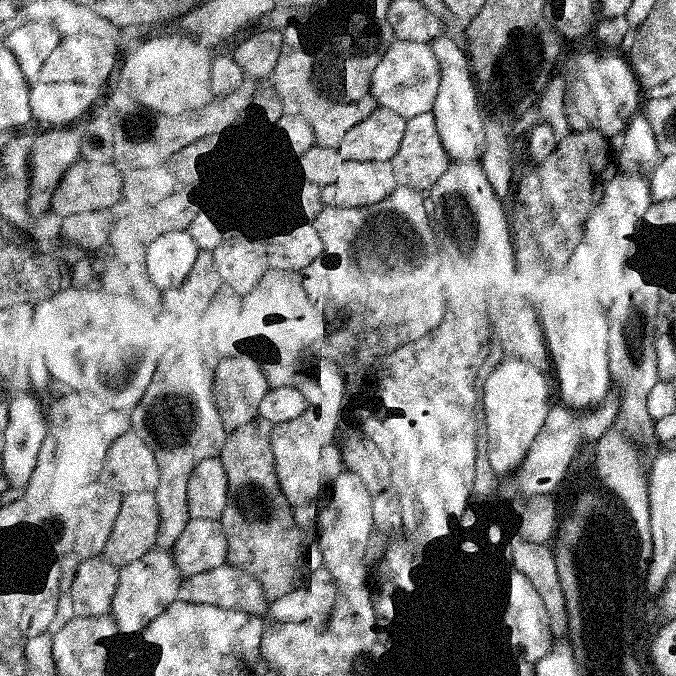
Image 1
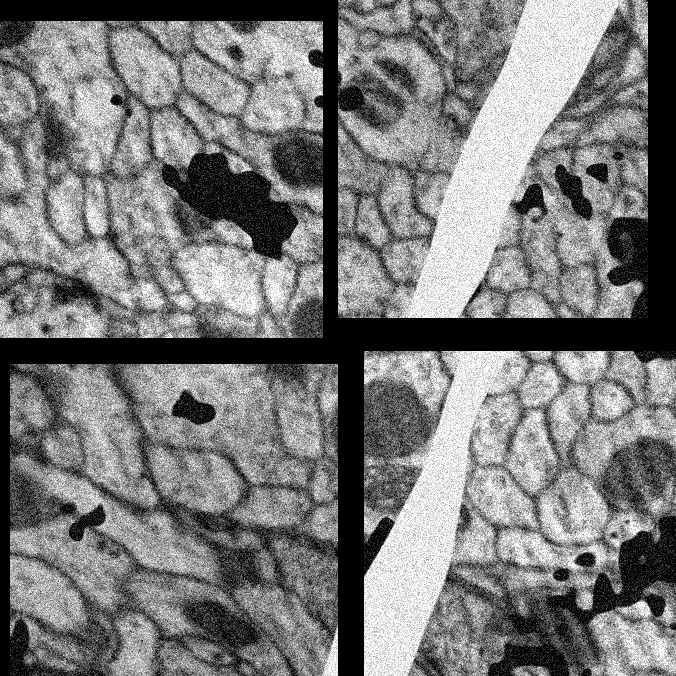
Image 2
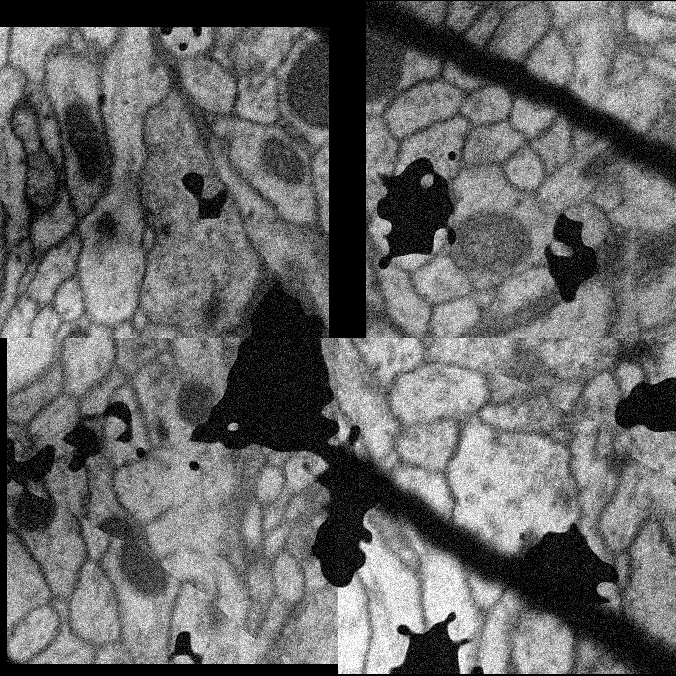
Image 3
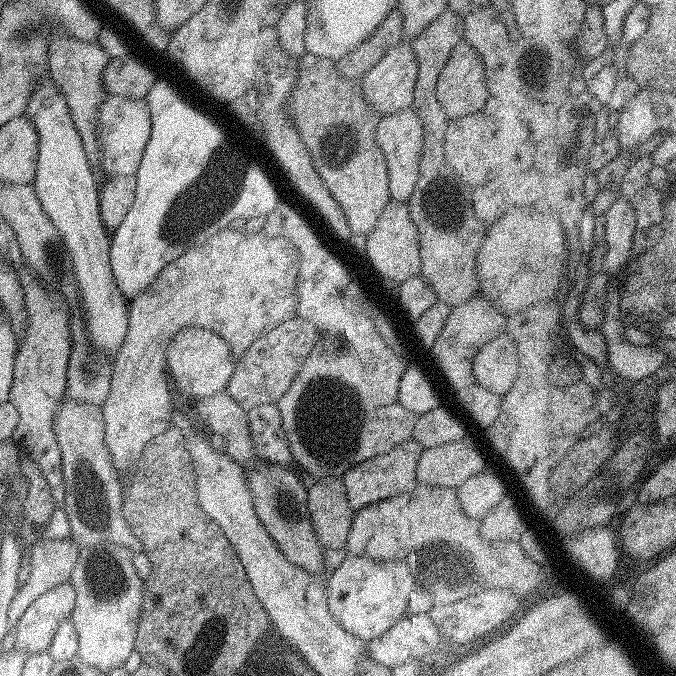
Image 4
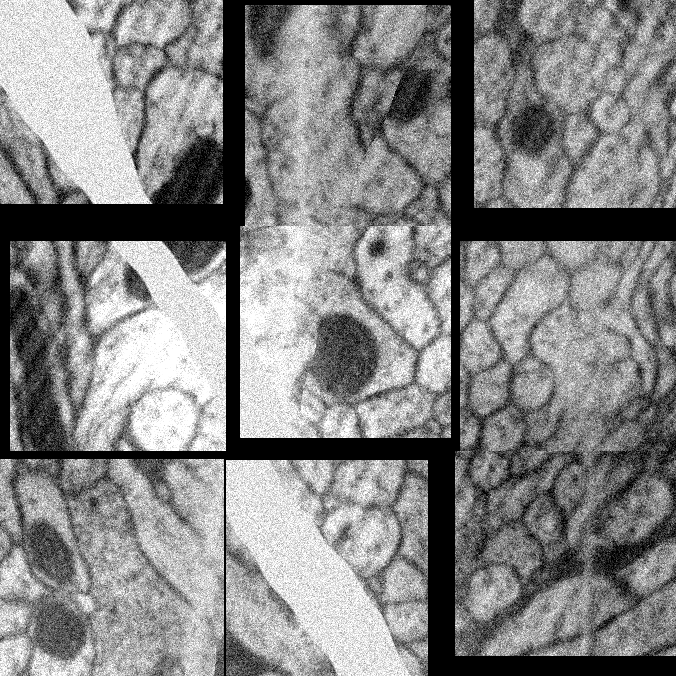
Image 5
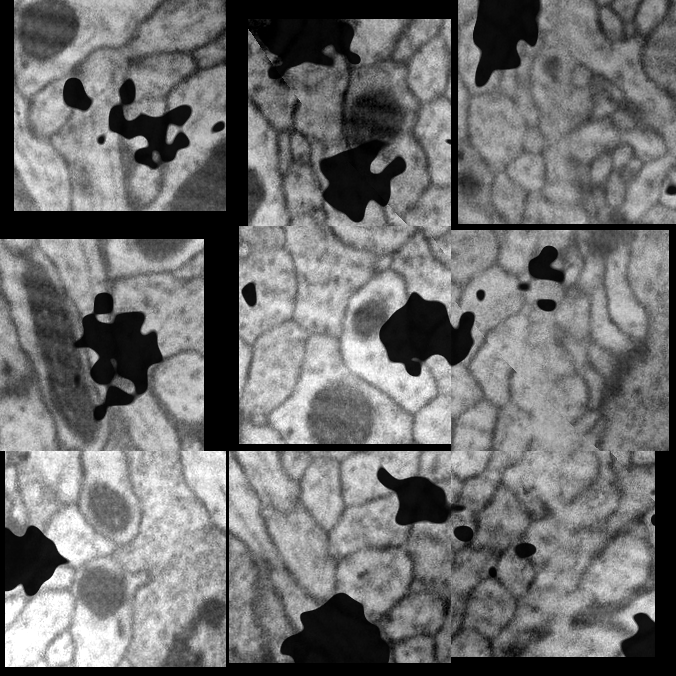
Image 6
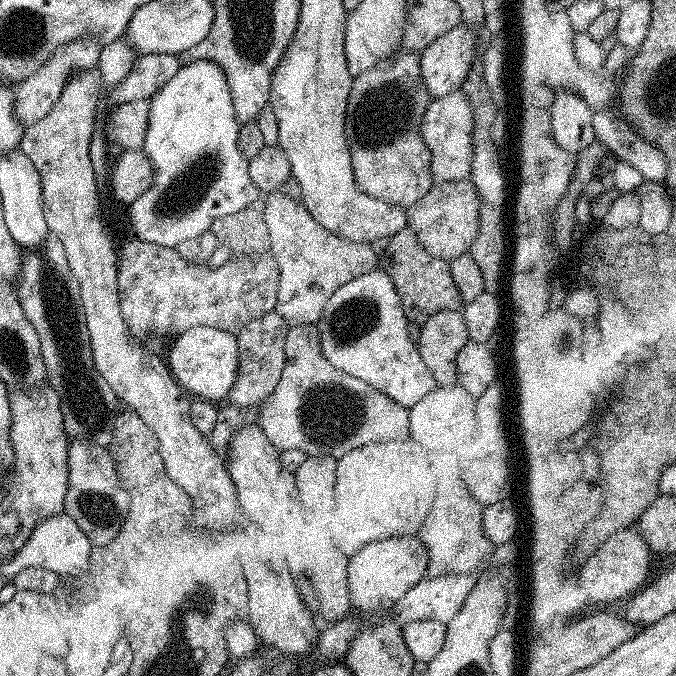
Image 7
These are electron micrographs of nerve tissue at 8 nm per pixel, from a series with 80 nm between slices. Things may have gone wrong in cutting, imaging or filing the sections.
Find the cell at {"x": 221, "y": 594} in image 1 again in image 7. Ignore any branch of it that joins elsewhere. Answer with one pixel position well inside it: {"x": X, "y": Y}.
{"x": 432, "y": 14}

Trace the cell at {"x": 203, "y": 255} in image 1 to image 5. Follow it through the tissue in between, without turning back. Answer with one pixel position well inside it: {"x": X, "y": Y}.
{"x": 538, "y": 289}

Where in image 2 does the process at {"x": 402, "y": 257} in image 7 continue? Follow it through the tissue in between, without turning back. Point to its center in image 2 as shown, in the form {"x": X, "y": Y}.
{"x": 310, "y": 321}

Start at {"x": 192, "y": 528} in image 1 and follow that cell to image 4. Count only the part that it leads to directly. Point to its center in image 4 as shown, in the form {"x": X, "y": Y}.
{"x": 390, "y": 85}

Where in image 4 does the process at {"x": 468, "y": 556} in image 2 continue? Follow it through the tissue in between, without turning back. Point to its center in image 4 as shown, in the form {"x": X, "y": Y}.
{"x": 282, "y": 503}

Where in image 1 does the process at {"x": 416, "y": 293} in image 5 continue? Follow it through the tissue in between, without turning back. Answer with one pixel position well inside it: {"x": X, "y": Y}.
{"x": 282, "y": 403}

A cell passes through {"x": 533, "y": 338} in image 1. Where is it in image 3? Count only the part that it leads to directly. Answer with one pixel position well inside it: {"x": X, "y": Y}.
{"x": 214, "y": 90}

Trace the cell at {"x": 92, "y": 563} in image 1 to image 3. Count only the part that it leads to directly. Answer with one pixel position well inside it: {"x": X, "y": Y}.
{"x": 134, "y": 344}

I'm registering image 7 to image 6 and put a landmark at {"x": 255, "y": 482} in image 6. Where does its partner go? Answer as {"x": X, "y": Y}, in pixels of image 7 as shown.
{"x": 241, "y": 485}

